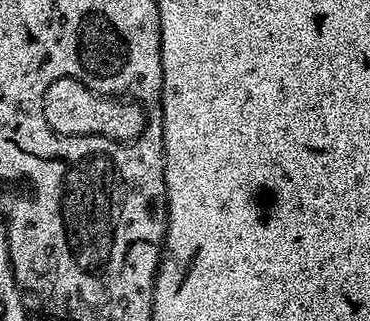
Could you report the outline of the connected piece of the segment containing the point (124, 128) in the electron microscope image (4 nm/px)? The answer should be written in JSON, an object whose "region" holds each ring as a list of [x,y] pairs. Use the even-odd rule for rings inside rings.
{"region":[[[61,77],[46,88],[42,96],[42,114],[48,127],[61,137],[98,136],[129,143],[139,137],[146,126],[146,110],[141,105],[93,93],[71,77]]]}

